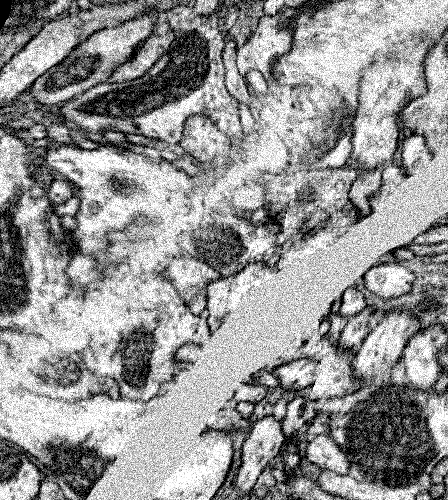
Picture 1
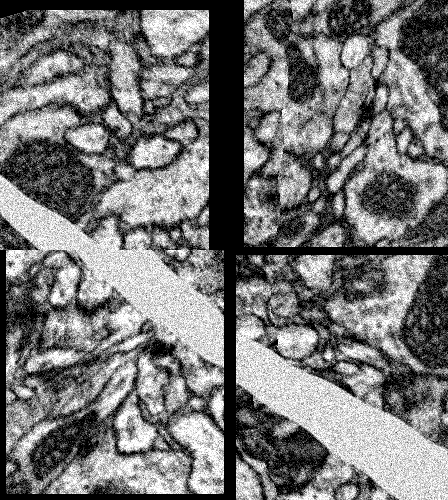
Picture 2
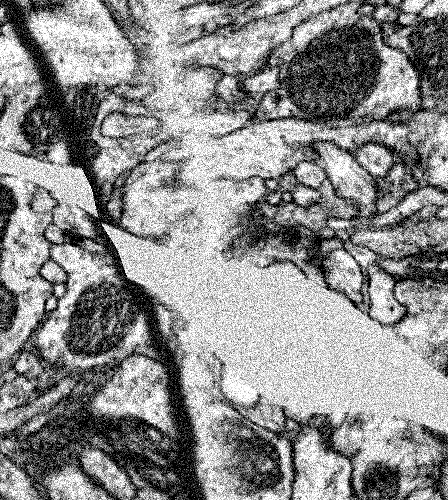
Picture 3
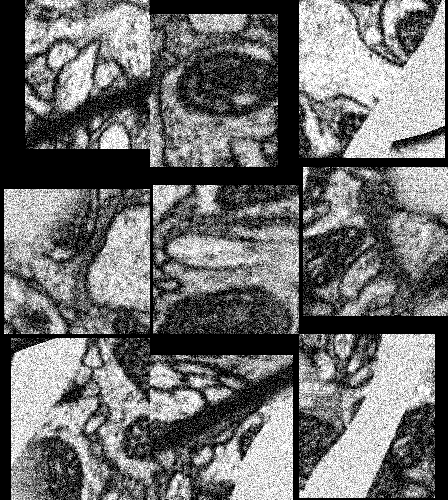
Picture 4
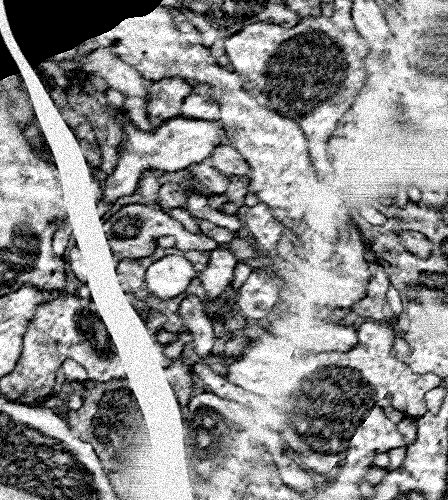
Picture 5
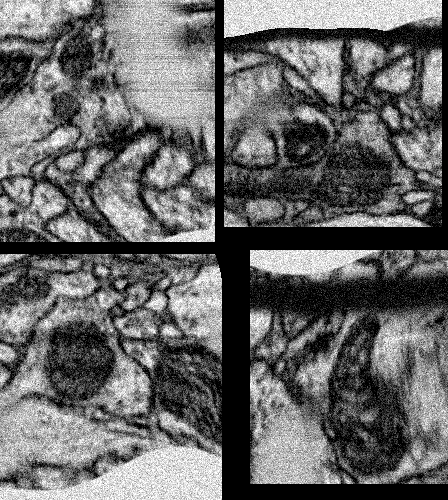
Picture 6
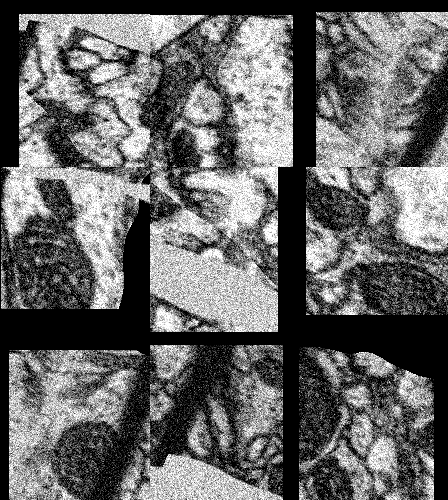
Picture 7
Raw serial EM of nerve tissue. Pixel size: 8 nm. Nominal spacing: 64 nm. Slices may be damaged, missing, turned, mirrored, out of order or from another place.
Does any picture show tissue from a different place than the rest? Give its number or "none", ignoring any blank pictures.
none

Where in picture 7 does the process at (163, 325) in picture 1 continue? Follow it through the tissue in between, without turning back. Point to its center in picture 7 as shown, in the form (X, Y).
(313, 197)

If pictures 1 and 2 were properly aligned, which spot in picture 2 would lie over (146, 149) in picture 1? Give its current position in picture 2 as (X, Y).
(402, 233)

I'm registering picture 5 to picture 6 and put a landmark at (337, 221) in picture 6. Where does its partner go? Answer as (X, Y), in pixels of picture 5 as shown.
(95, 467)

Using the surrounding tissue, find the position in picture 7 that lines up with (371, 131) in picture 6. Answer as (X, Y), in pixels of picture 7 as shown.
(197, 226)

